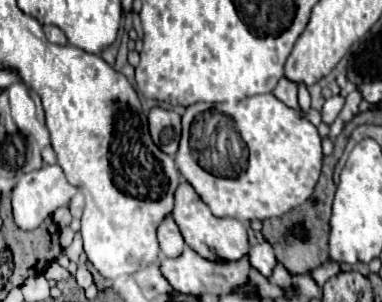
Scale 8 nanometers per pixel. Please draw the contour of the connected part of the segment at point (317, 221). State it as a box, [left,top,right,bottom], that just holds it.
[262,163,334,275]

